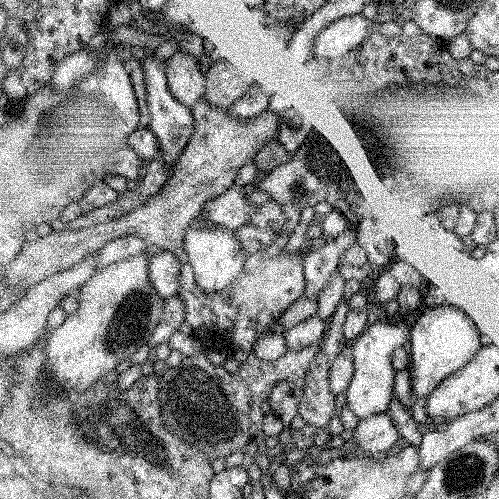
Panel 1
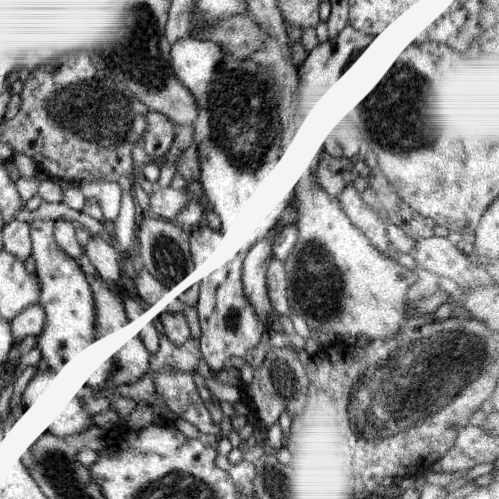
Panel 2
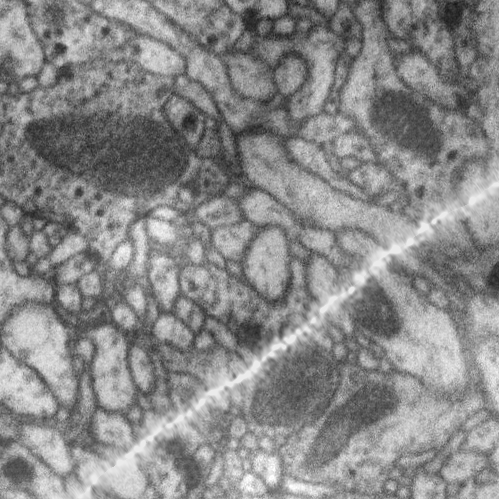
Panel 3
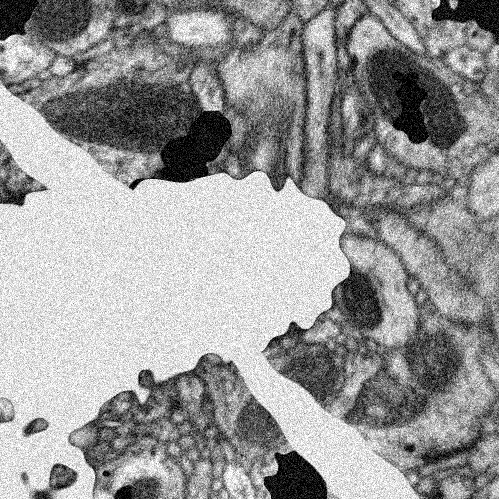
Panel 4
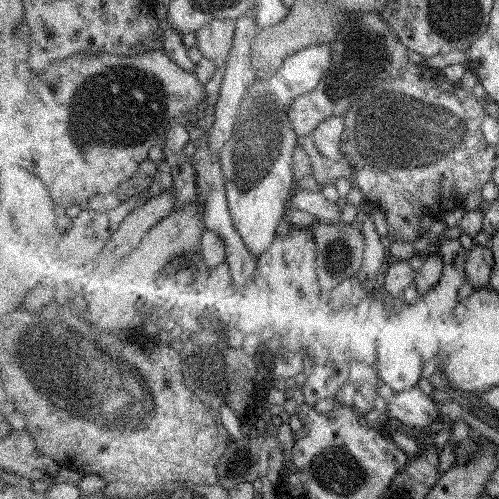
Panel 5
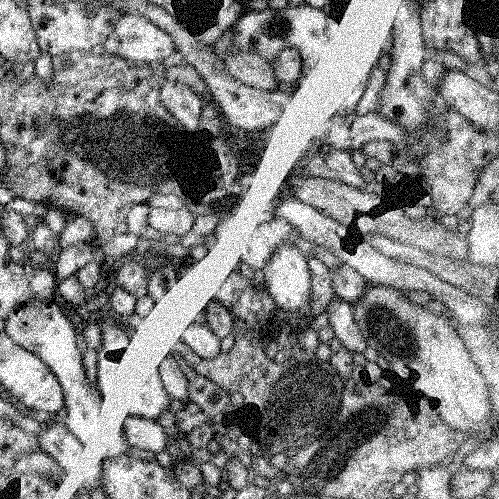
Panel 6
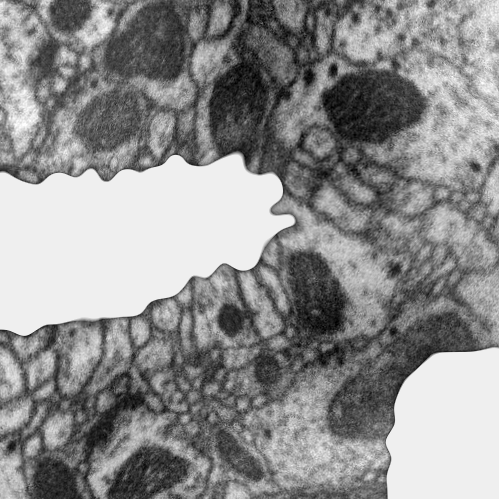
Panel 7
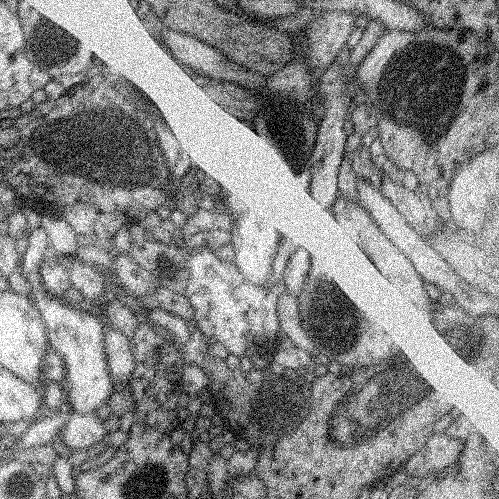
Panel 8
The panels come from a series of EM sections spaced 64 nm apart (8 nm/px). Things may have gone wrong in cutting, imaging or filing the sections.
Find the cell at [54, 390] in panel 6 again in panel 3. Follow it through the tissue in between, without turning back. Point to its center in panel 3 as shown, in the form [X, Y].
[14, 385]

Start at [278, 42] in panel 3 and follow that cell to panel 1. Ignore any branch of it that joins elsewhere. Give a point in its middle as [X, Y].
[171, 124]

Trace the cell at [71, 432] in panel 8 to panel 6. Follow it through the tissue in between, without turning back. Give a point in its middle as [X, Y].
[145, 434]

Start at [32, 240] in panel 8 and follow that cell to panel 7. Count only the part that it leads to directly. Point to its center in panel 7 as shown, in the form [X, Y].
[78, 333]

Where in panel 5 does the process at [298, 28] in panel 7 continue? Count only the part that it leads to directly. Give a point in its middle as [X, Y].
[213, 41]

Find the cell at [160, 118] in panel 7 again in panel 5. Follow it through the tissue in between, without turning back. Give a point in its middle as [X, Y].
[326, 138]

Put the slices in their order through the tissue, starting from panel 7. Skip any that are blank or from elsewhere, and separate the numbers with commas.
7, 2, 5, 8, 4, 1, 3, 6

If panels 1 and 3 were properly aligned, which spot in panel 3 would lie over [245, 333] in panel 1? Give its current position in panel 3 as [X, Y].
[233, 328]

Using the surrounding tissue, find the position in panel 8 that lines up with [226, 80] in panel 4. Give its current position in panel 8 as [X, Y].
[220, 99]

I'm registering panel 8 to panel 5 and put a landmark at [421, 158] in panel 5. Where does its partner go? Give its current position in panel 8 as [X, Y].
[77, 164]

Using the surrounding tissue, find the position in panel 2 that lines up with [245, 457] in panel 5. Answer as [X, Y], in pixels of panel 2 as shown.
[276, 482]

